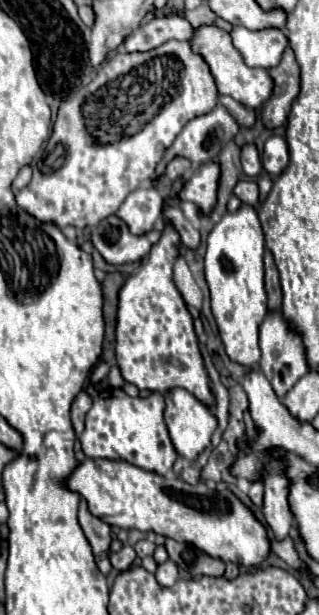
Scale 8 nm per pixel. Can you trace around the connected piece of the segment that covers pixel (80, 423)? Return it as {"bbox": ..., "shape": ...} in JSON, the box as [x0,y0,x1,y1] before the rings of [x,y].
{"bbox":[72,391,92,435],"shape":[[[80,391],[76,395],[76,399],[72,401],[72,425],[76,435],[80,435],[84,431],[84,417],[88,413],[88,409],[92,407],[92,399],[86,391]]]}

